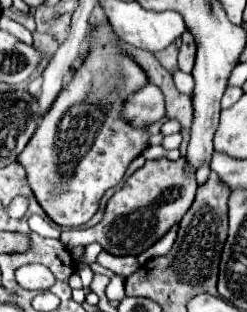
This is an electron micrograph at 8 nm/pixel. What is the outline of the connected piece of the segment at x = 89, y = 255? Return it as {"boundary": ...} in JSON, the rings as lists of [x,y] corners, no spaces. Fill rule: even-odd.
{"boundary":[[[92,243],[85,247],[84,255],[78,261],[75,261],[77,265],[86,264],[91,265],[96,262],[96,257],[102,251],[102,247],[98,243]]]}

